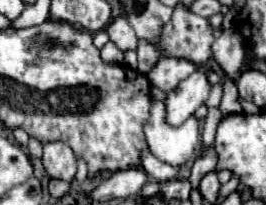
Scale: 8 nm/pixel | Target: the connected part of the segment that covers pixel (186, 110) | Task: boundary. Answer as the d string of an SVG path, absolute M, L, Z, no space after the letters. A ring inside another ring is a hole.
M197 68L189 78L185 78L175 90L167 94L167 100L165 100L167 122L171 126L183 124L189 116L193 116L193 112L199 106L207 102L209 90L211 90L211 82L207 74Z

